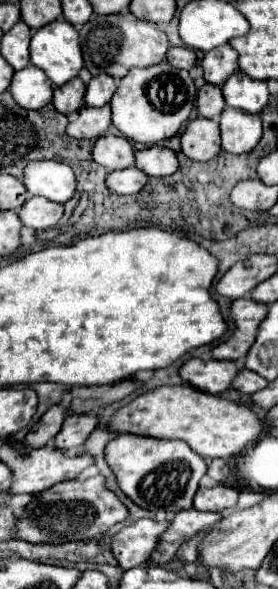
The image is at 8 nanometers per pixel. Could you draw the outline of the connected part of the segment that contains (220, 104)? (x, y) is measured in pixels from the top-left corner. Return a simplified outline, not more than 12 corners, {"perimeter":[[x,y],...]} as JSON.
{"perimeter":[[205,83],[197,93],[199,115],[219,121],[221,87]]}

